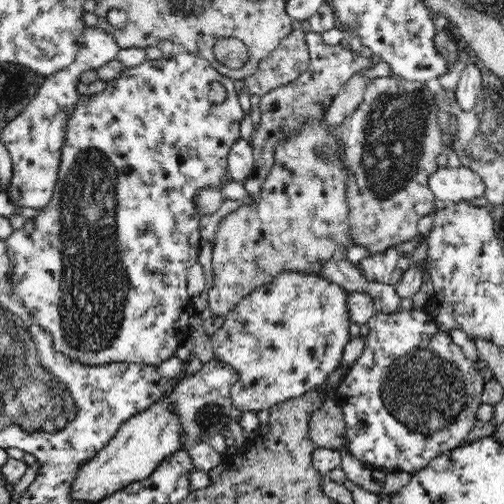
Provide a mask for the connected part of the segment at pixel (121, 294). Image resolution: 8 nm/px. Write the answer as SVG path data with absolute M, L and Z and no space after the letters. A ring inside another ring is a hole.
M185 51L183 53L177 54L175 57L169 57L167 59L158 59L158 60L146 60L147 62L140 63L139 66L124 68L120 76L111 80L107 87L101 93L96 93L96 96L79 95L78 102L74 108L74 112L71 113L70 120L66 122L66 138L63 139L63 144L60 150L60 163L58 166L58 174L53 188L53 196L48 204L44 207L40 207L40 212L32 219L25 219L24 226L20 230L15 229L13 233L6 238L6 250L8 253L9 262L11 265L11 284L13 285L14 293L23 301L23 304L26 306L26 309L30 312L35 320L38 322L39 326L46 330L46 333L51 335L51 338L54 342L55 349L64 355L66 355L72 361L78 361L86 365L106 365L109 362L129 362L129 363L138 363L141 365L154 365L158 366L161 362L168 360L171 356L174 356L176 348L180 347L181 344L187 338L189 318L194 313L191 297L187 292L187 273L188 268L197 262L196 244L201 241L201 234L199 226L201 224L201 216L197 212L195 207L195 194L198 192L199 188L206 187L218 187L222 188L222 182L226 178L230 178L228 175L228 163L227 158L229 157L230 149L233 148L233 142L237 141L240 138L240 121L245 115L242 111L242 107L237 97L233 79L228 78L226 75L220 74L210 62L205 58L199 58L198 55L192 54L191 52ZM212 82L220 82L224 88L226 88L226 98L220 104L215 104L208 101L207 92L210 88Z

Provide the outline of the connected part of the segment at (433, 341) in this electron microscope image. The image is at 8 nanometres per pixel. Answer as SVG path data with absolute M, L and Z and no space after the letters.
M406 310L398 313L382 314L376 313L367 322L370 327L370 333L366 338L366 344L361 356L347 370L341 381L334 388L334 402L342 409L344 413L345 428L345 445L348 447L349 453L368 465L370 468L383 469L387 473L394 471L404 471L410 474L416 474L419 470L425 468L433 458L439 457L446 451L457 449L458 446L466 442L470 430L476 424L476 415L481 404L482 388L485 384L484 379L478 371L474 370L475 363L469 359L462 351L460 346L456 345L449 333L442 332L438 326L434 325L434 321L425 310Z

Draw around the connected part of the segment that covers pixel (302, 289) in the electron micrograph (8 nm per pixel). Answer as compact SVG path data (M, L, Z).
M287 271L274 278L272 282L256 288L239 304L236 304L236 307L228 315L223 317L224 324L222 324L222 328L211 337L212 350L214 351L215 360L226 363L237 373L237 381L230 388L231 400L235 409L239 412L258 413L262 410L269 410L272 406L286 400L303 396L304 393L320 388L323 385L327 376L338 367L342 358L342 350L351 338L349 327L353 322L349 315L350 308L346 308L346 296L348 296L348 292L344 290L344 287L340 288L340 286L333 284L325 276L320 276L314 272Z

